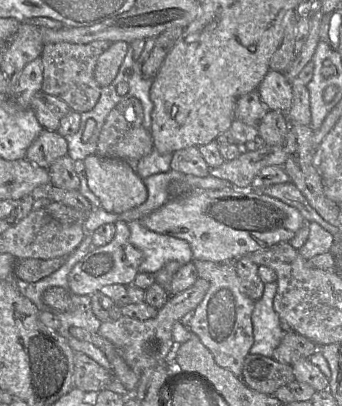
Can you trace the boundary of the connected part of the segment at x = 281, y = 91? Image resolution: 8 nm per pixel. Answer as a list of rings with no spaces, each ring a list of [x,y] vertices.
[[[269,70],[257,87],[267,110],[286,112],[292,103],[292,84],[282,72]]]

